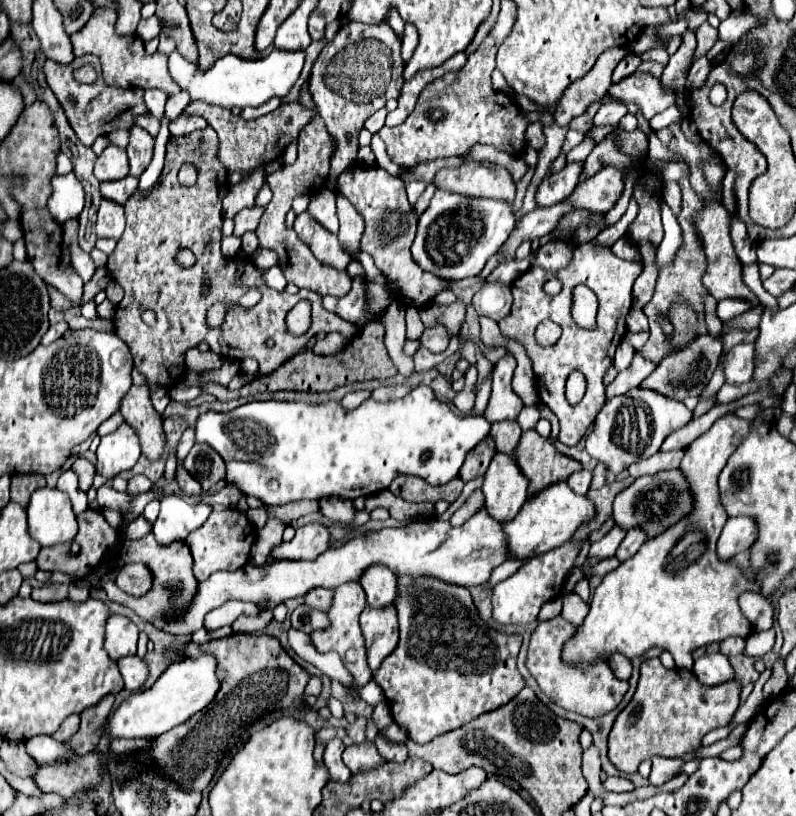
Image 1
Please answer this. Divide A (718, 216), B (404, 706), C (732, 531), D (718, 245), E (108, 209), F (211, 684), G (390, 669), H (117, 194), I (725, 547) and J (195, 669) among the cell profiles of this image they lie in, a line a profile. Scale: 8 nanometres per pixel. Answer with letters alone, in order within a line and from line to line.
A D
B G
C I
E
F J
H

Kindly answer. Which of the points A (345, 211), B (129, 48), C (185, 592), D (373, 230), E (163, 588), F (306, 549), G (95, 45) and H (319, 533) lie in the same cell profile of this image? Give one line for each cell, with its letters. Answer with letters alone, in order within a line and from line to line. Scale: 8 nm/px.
A
B G
C E
D
F H

